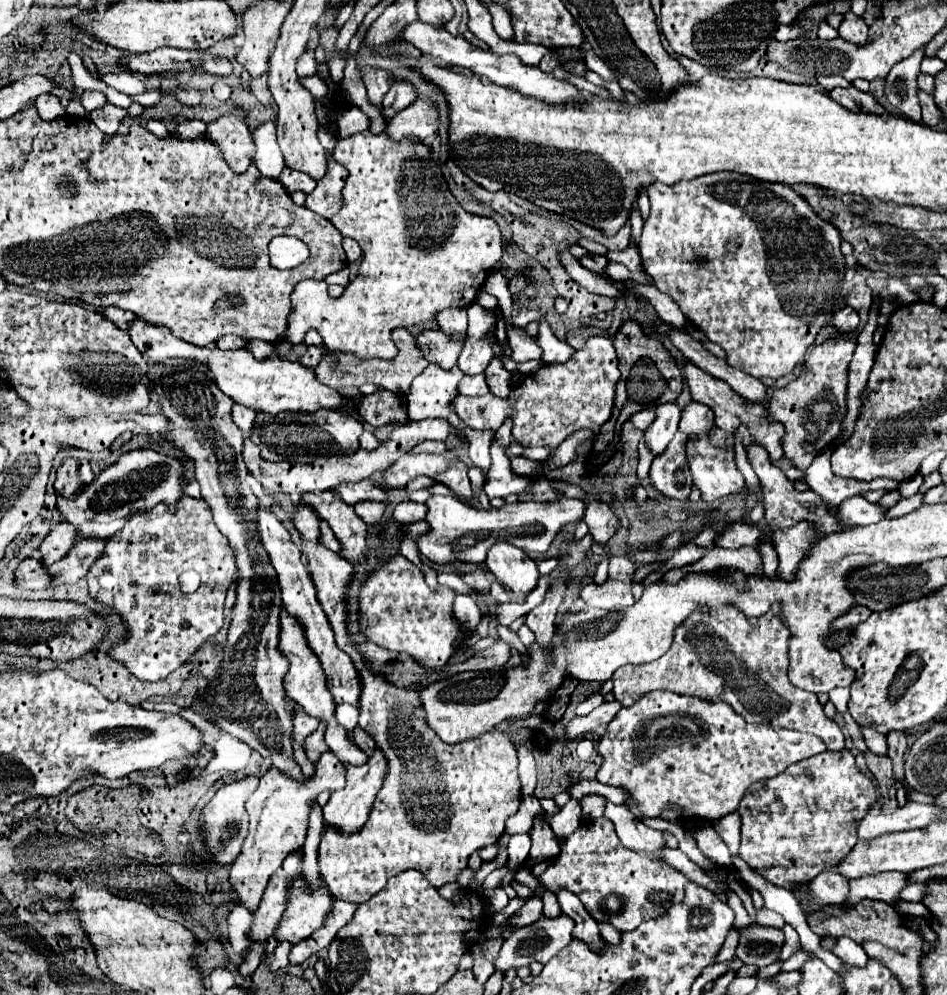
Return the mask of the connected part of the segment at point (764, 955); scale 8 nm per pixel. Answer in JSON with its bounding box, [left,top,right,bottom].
[736,925,784,967]

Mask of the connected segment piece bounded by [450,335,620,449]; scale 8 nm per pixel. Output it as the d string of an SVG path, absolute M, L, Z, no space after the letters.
M596 335L596 337L590 337L582 349L574 351L574 355L566 363L544 365L544 375L540 373L530 375L520 385L512 387L512 393L507 399L496 397L492 393L474 397L458 395L456 399L452 399L450 409L472 429L494 429L496 431L504 423L506 417L512 417L514 419L512 435L516 437L516 441L530 445L530 447L548 445L556 449L556 445L560 445L576 429L586 427L586 429L598 431L610 419L612 405L614 405L614 387L618 379L620 379L620 369L618 369L618 359L616 359L612 339Z

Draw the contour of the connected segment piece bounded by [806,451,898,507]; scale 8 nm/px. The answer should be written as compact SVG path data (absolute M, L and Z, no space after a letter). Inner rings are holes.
M826 451L822 457L818 457L808 469L806 469L806 483L810 489L822 497L824 503L838 505L854 495L866 493L866 491L878 491L878 489L894 489L898 487L896 481L890 479L874 479L870 483L854 481L854 479L842 479L832 473L830 469L830 453Z

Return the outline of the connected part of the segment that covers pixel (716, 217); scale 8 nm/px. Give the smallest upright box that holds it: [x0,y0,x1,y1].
[640,173,844,379]

